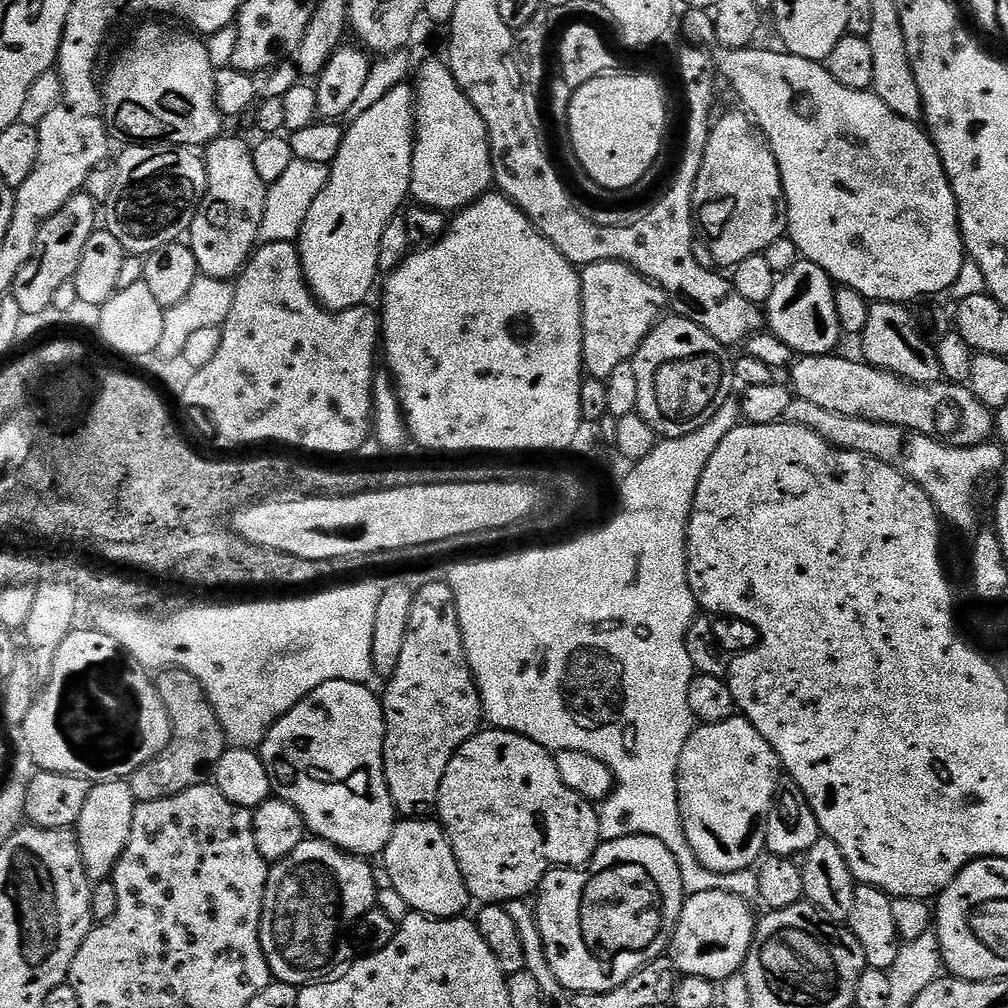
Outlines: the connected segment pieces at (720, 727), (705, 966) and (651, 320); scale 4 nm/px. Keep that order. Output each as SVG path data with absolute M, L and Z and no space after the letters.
M744 716L693 727L678 762L678 794L686 842L703 868L746 872L765 855L770 806L781 779L776 751Z
M706 890L702 894L691 894L685 899L682 914L672 935L670 955L676 963L677 973L686 976L706 978L713 982L733 979L743 969L744 959L752 945L752 936L756 933L757 917L752 917L753 905L736 894L724 890Z
M617 260L589 264L580 272L584 317L582 326L582 354L585 373L593 380L607 380L622 362L636 355L638 346L656 324L656 308L666 304L666 297L659 286L636 272L628 264Z

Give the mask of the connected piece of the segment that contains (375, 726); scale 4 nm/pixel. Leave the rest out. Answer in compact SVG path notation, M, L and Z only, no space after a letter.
M328 681L324 685L318 686L305 700L298 702L298 706L294 706L294 710L287 712L269 730L263 744L258 749L266 766L266 774L270 774L273 793L298 810L298 814L304 820L305 829L313 837L322 839L327 844L333 844L335 848L341 848L343 852L350 852L354 856L365 858L379 857L383 853L392 837L392 829L398 823L398 813L395 806L392 805L390 790L386 786L386 774L384 773L384 705L381 697L377 693L375 696L370 688L367 683L359 684L352 681Z

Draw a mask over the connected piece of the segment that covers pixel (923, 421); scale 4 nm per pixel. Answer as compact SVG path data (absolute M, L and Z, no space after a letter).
M800 356L791 365L790 387L795 399L814 402L830 414L889 424L917 436L930 436L951 448L989 443L994 436L994 412L964 382L909 384L907 380L848 356Z

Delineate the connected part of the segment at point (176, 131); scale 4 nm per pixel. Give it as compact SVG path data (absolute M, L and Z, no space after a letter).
M160 22L141 24L144 25L137 30L132 45L113 62L108 77L105 80L103 77L105 121L110 122L115 131L117 128L125 132L132 142L187 144L189 148L195 149L211 144L225 131L226 120L216 105L216 69L211 66L207 43L187 31L171 32L163 28Z

